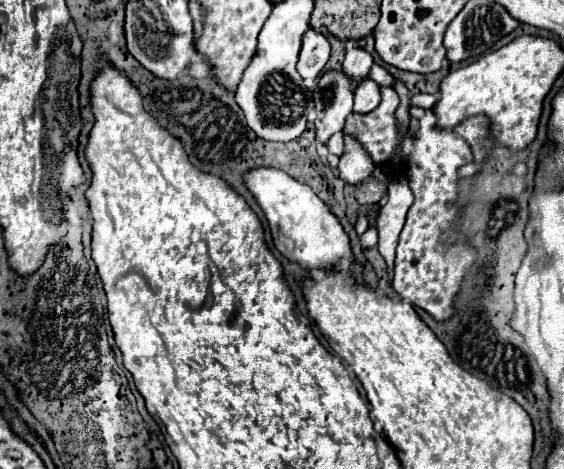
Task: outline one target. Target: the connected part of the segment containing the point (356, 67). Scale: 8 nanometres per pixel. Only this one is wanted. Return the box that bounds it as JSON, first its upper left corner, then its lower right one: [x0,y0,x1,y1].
[342,48,372,84]

